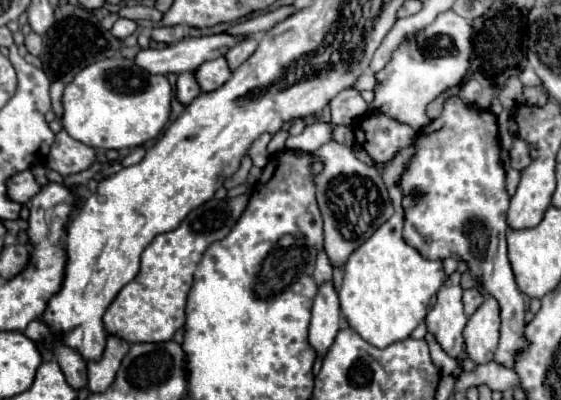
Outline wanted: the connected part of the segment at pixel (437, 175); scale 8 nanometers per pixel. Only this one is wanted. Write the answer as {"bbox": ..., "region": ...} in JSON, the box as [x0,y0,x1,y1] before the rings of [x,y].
{"bbox":[397,96,527,368],"region":[[[451,96],[443,102],[441,116],[417,132],[415,154],[397,184],[405,210],[403,240],[421,250],[423,256],[429,256],[429,260],[457,258],[467,262],[471,276],[479,278],[483,288],[499,302],[501,338],[495,362],[513,368],[517,350],[527,346],[523,338],[525,302],[507,258],[505,216],[509,194],[497,140],[495,116],[489,110]]]}

